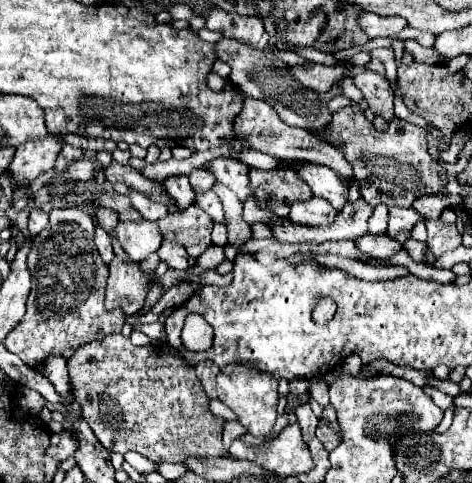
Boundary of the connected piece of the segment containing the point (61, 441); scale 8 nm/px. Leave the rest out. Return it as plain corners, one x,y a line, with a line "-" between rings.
59,432
59,434
51,434
51,444
45,450
45,454
63,462
69,456
73,456
75,448
77,448
77,440
73,436
69,436
67,432

